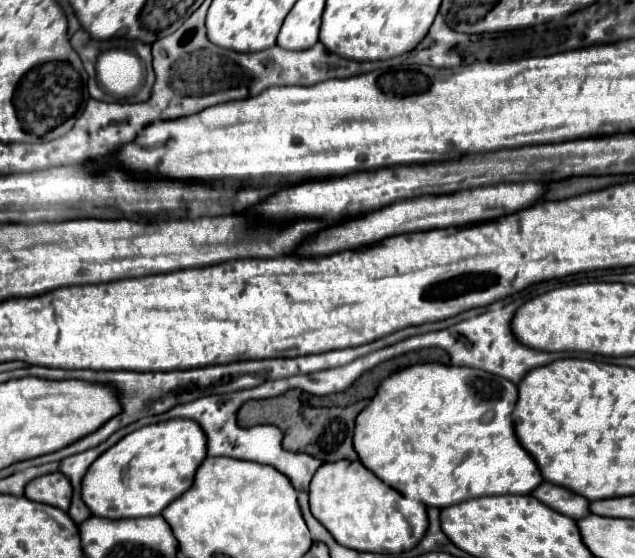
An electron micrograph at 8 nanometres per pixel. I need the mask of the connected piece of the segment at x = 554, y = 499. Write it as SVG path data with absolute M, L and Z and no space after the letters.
M540 483L534 491L532 491L532 497L540 499L540 503L552 507L554 511L578 521L582 517L586 517L590 511L588 511L588 501L564 487L558 487L558 485L552 485L552 483Z

